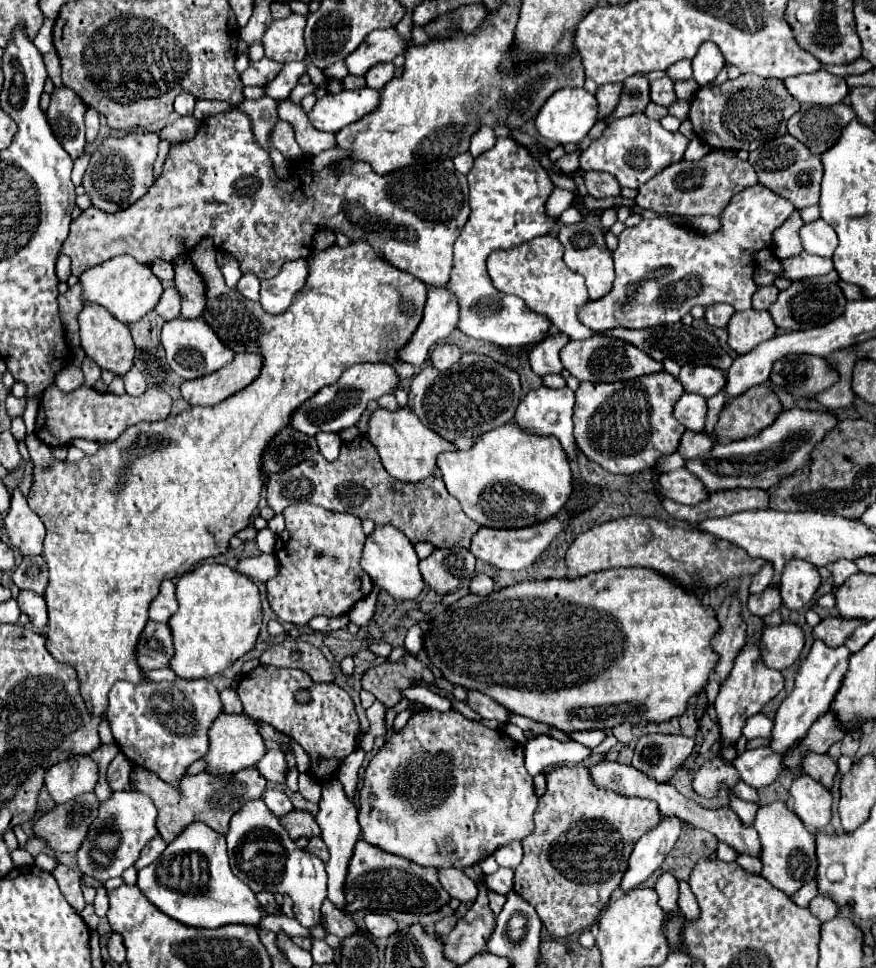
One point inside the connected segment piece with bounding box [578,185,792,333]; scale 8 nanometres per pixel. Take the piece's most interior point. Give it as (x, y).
(662, 270)

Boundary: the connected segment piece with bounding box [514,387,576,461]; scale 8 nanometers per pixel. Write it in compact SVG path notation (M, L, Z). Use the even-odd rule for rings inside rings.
M540 387L536 391L530 391L518 405L516 415L514 415L514 423L518 423L522 429L538 433L538 435L554 435L564 451L568 453L568 457L572 461L576 461L576 443L574 443L574 435L572 435L572 409L574 409L574 391L566 389L548 389L548 387Z

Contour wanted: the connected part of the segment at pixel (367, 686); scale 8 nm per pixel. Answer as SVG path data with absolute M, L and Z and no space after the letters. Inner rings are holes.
M406 655L396 663L382 663L378 667L370 667L362 675L362 689L370 691L384 707L394 707L402 695L400 689L406 689L412 681L428 681L434 683L432 671L422 665L416 657Z

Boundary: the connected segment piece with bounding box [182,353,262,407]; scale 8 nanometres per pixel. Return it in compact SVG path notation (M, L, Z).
M236 355L228 367L204 375L200 379L182 383L182 397L194 407L212 407L230 397L232 393L250 385L262 367L260 355Z

